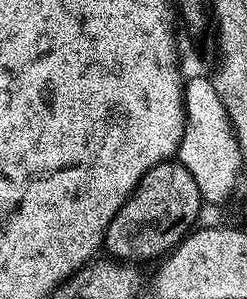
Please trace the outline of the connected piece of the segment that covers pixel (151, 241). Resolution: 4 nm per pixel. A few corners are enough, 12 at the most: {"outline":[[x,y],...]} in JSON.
{"outline":[[181,162],[143,173],[104,250],[160,260],[198,226],[203,198]]}

